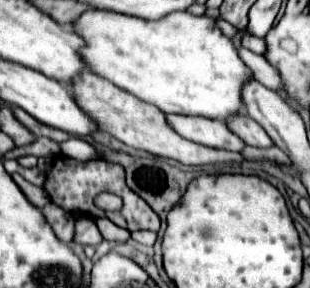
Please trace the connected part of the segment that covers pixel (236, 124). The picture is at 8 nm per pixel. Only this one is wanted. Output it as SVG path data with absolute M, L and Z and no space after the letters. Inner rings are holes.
M239 113L239 117L231 117L231 121L225 121L225 123L227 123L227 129L231 129L231 133L235 133L245 145L253 145L253 147L273 145L265 129L259 127L251 117L247 117L247 113Z

